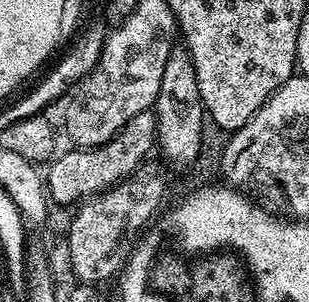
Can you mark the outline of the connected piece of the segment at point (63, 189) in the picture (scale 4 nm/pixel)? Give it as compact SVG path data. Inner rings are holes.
M149 109L138 113L138 117L130 117L126 125L122 125L119 133L100 147L83 149L68 149L68 152L57 154L47 164L46 191L51 202L79 204L85 199L91 199L108 190L116 183L121 183L125 177L132 174L157 146L156 113Z

